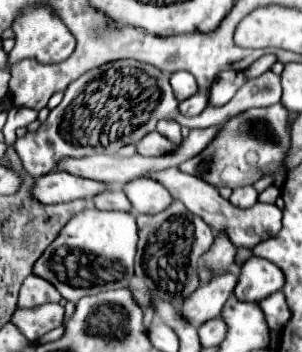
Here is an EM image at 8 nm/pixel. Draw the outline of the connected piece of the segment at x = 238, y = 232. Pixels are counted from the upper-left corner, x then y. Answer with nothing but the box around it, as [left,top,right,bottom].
[152,168,282,248]

